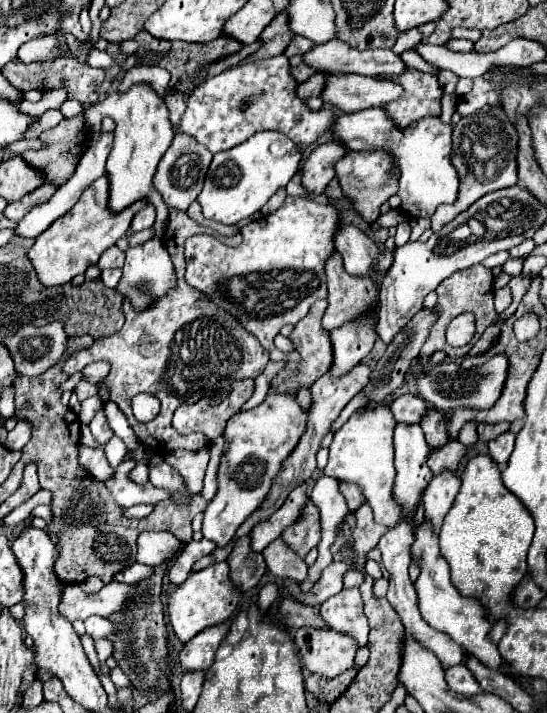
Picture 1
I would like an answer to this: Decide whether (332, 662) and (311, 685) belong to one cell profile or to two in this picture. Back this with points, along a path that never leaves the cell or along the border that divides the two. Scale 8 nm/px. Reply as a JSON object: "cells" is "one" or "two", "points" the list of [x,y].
{"cells":"two","points":[[312,674],[320,674],[323,678],[333,679],[345,670],[353,667]]}

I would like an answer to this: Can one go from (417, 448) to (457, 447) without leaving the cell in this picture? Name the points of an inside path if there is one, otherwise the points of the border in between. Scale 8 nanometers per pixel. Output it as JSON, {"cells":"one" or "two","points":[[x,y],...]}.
{"cells":"two","points":[[431,449],[426,463],[428,464],[428,467],[433,471],[433,475]]}

